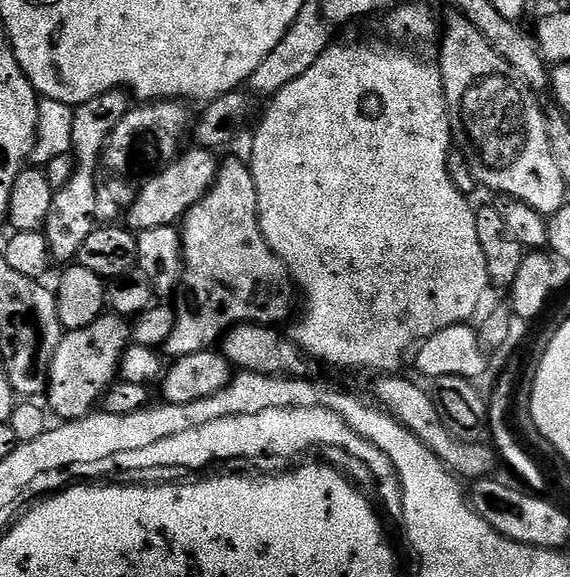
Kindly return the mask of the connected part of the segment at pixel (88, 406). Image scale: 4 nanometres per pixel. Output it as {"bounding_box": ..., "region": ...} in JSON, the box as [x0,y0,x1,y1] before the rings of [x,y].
{"bounding_box":[44,315,131,422],"region":[[[103,315],[88,323],[88,327],[69,330],[60,347],[56,347],[56,355],[50,364],[50,384],[44,394],[45,400],[50,400],[49,412],[62,417],[58,419],[63,422],[81,421],[91,416],[107,390],[115,384],[122,357],[131,341],[131,326],[117,315]]]}

